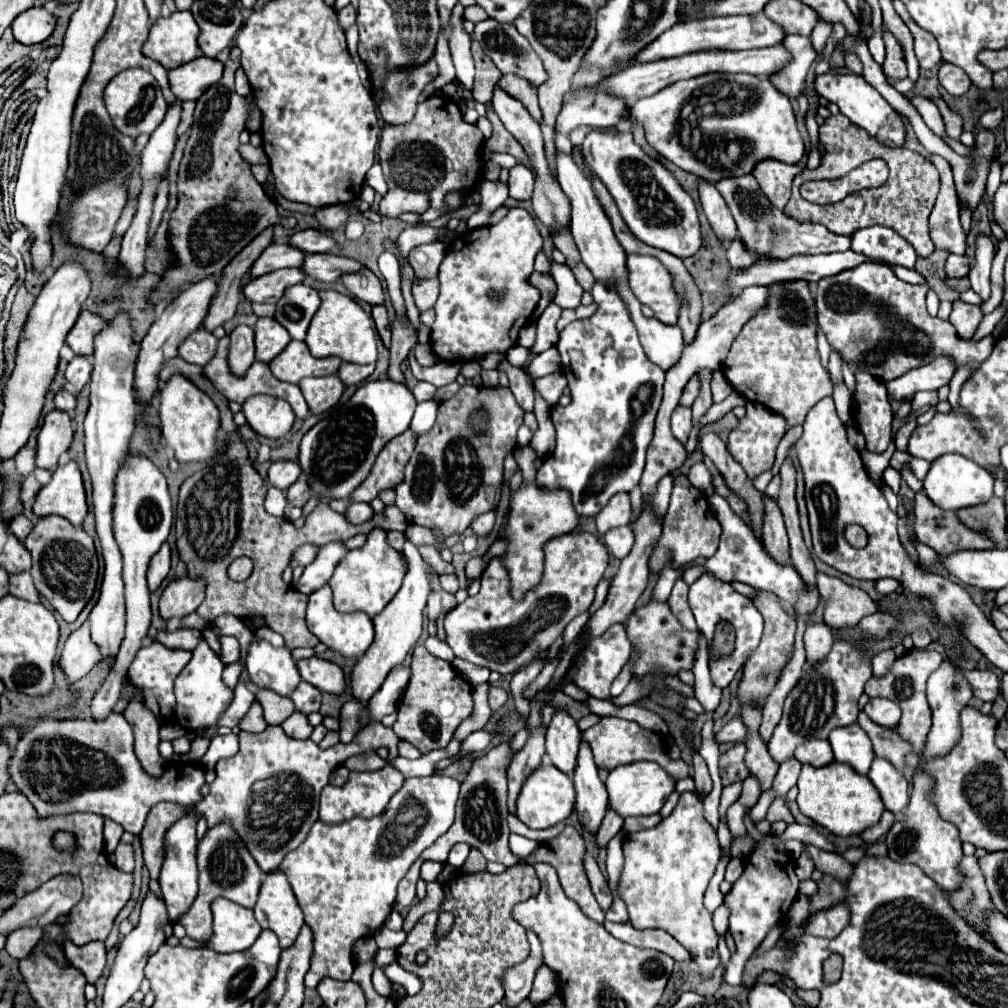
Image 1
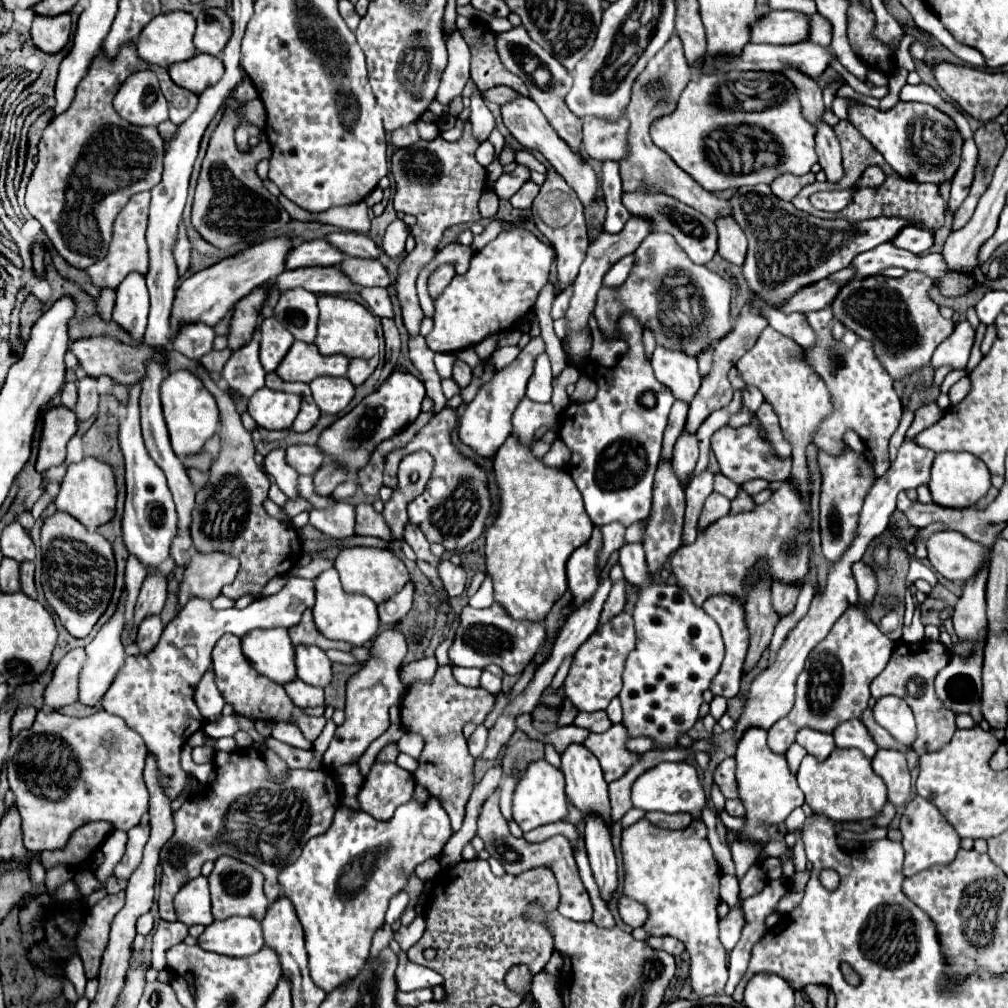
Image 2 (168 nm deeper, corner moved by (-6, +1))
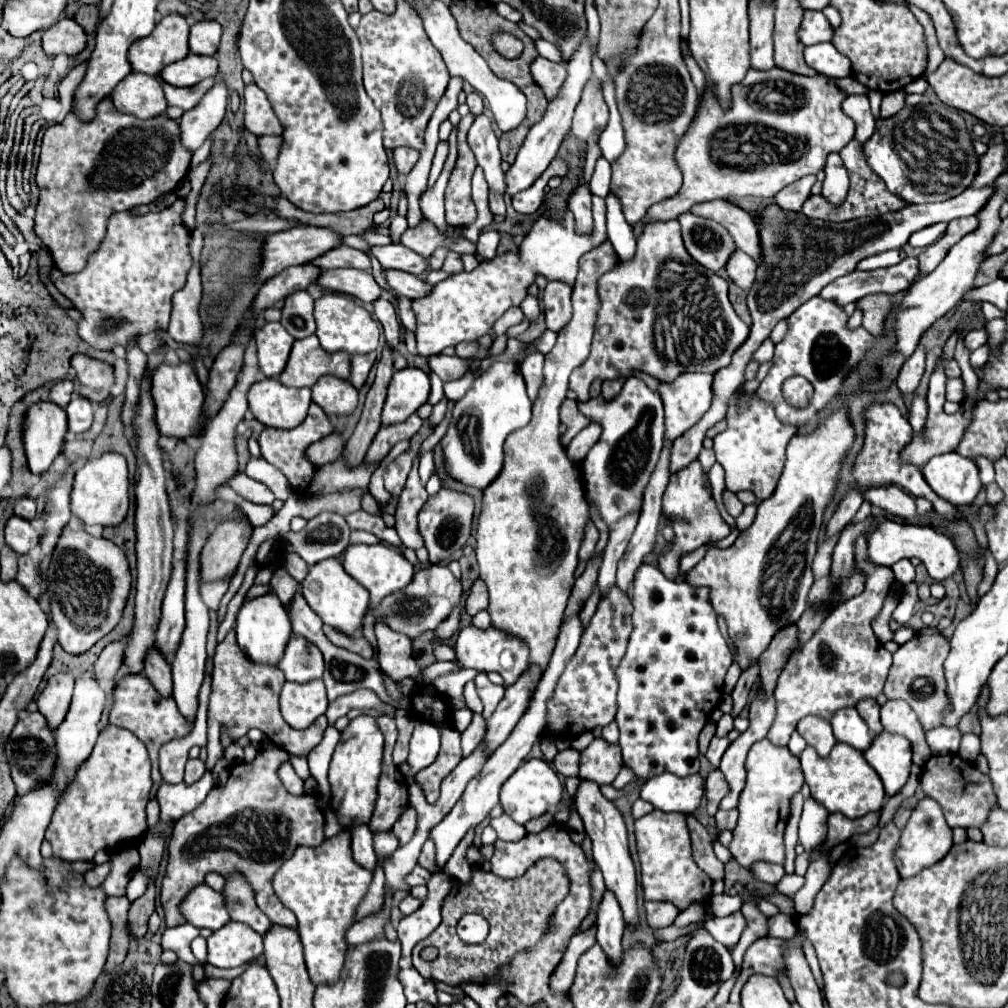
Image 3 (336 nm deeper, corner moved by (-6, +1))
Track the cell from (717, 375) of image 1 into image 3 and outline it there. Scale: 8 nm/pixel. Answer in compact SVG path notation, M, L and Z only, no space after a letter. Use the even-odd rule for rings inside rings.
M995 184L983 186L983 188L967 188L957 198L951 198L945 202L905 206L899 212L887 212L875 218L857 218L851 222L811 220L801 212L785 212L779 206L769 206L767 210L763 210L761 222L759 222L759 236L763 244L765 262L763 266L757 268L757 280L747 294L747 306L753 318L751 334L747 342L735 352L731 364L727 368L721 368L715 374L715 382L713 382L715 398L713 398L711 410L691 430L687 430L681 438L675 440L671 448L669 472L675 474L681 468L685 468L689 462L697 460L703 448L705 432L725 418L729 396L745 382L743 374L751 360L751 354L755 354L755 350L769 338L771 330L779 320L787 318L787 314L791 314L791 310L797 310L803 302L807 302L807 298L817 296L835 278L851 274L857 268L859 260L871 254L901 248L907 244L913 232L923 230L925 226L931 226L935 222L951 222L955 218L977 214L985 206L985 202L989 202L993 190L995 190Z

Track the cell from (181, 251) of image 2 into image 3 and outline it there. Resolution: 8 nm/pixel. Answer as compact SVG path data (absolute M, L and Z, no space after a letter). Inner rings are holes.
M176 200L173 205L161 210L161 212L149 212L145 216L131 216L129 212L119 212L119 214L113 214L107 222L107 234L105 238L101 240L99 248L89 256L85 268L77 274L63 274L57 266L53 266L51 274L49 274L49 280L57 286L57 290L71 300L71 304L81 312L81 320L77 322L77 334L83 342L87 342L91 348L95 350L113 350L115 346L127 346L127 338L137 338L141 334L149 334L149 332L155 332L155 330L167 330L169 326L169 318L171 318L171 296L175 294L175 290L181 290L185 286L185 276L187 272L191 270L193 266L193 260L191 260L191 254L189 254L189 242L191 242L191 232L185 228L183 220L181 220L181 214L183 214L183 206L185 206L185 200Z

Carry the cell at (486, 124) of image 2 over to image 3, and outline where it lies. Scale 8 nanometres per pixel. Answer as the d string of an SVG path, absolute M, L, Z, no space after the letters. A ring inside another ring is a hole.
M481 114L475 118L467 140L479 166L485 172L489 190L495 194L505 194L505 172L501 170L501 152L487 116Z

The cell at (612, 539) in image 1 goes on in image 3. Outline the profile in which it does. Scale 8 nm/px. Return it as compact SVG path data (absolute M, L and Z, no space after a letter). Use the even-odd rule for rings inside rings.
M641 564L633 582L633 632L629 636L627 654L623 656L617 678L617 714L615 722L621 732L621 756L637 778L647 782L653 776L671 772L689 776L699 772L697 738L707 724L711 712L723 698L723 680L733 664L733 654L719 632L717 614L711 606L705 586L687 586L685 580L669 582L655 566Z

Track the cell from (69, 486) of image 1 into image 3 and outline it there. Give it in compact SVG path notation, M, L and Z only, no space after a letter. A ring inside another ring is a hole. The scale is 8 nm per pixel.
M107 452L101 458L89 460L75 474L75 484L71 492L71 510L85 526L115 526L129 510L129 470L127 460L121 454Z

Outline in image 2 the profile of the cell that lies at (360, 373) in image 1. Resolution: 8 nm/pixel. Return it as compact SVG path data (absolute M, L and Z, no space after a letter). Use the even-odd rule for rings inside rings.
M353 358L349 362L349 370L347 370L347 378L351 380L351 384L355 384L355 386L363 384L373 374L373 370L377 368L377 362L379 362L379 358L371 358L371 360Z

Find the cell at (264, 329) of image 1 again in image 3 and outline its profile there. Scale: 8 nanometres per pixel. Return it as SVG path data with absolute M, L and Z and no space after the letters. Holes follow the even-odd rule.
M269 322L255 332L255 342L261 372L267 378L279 378L279 374L285 370L295 338L291 338L291 334L287 334L279 322Z

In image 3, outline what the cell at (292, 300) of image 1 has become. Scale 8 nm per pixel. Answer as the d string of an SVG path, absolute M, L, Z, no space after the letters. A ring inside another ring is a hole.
M295 292L285 300L281 324L293 338L307 338L315 334L313 298L307 292Z

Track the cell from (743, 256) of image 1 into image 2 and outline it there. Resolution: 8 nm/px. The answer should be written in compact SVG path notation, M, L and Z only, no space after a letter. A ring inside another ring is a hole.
M752 295L751 299L753 306L765 315L772 328L785 334L785 336L789 336L789 338L793 338L793 340L797 340L805 348L815 346L817 334L811 328L811 324L807 322L805 314L797 312L785 314L768 306L758 295Z

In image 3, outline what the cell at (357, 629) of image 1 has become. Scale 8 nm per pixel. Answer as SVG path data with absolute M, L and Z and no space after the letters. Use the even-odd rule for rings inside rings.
M327 558L327 560L311 566L307 578L301 582L301 592L303 592L303 598L307 600L307 604L331 628L345 632L349 636L353 632L361 630L365 612L367 612L367 606L369 606L369 592L345 572L343 564L337 558Z

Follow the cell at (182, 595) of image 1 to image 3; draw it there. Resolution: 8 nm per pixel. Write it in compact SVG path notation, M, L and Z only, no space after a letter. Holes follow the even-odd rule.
M219 522L201 552L201 580L211 582L215 578L229 576L245 552L253 524L243 522Z

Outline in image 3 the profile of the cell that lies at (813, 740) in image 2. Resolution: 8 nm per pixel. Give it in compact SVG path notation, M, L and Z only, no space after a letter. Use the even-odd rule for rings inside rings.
M805 716L797 724L797 730L805 738L805 742L817 750L819 756L827 756L831 752L831 748L835 746L835 742L837 742L835 736L833 736L831 724L827 720L823 720L823 718Z

